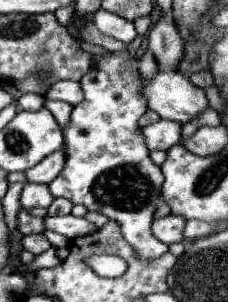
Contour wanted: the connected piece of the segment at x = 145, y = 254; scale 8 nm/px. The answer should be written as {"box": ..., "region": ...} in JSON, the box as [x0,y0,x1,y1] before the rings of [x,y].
{"box":[49,53,167,261],"region":[[[101,53],[93,55],[93,67],[83,75],[81,87],[85,91],[85,99],[73,107],[69,123],[65,125],[65,167],[59,177],[55,177],[49,183],[53,197],[65,197],[73,205],[83,205],[87,211],[99,211],[111,221],[117,221],[121,227],[123,237],[133,247],[137,259],[141,261],[153,261],[167,253],[167,245],[159,243],[151,235],[151,217],[161,203],[161,185],[163,185],[163,173],[161,169],[149,159],[149,151],[143,143],[141,129],[137,127],[139,117],[147,111],[147,99],[143,99],[143,83],[139,79],[139,73],[127,59],[119,57],[117,53]]]}

